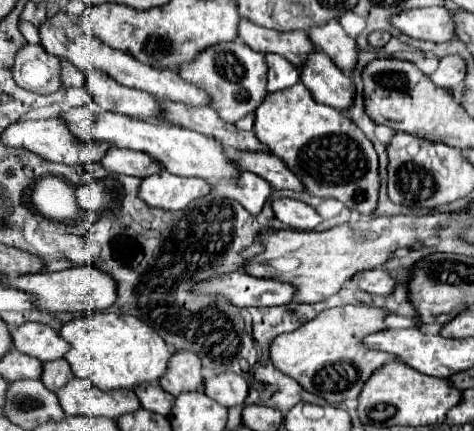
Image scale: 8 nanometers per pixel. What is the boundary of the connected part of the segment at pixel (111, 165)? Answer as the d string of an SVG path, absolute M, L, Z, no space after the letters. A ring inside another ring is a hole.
M114 147L104 153L104 157L100 159L100 165L108 173L132 175L140 179L162 169L152 157L146 157L146 153L134 153L130 149L114 149Z

